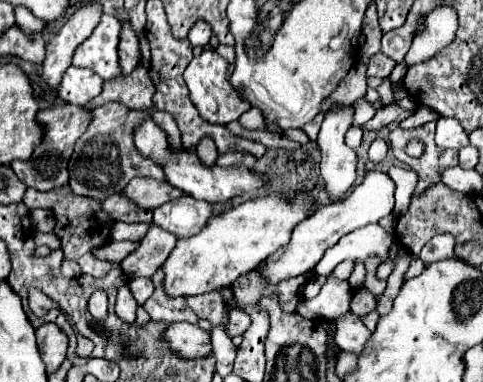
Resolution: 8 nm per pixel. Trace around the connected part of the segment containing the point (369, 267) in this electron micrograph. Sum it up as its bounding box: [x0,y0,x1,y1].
[364,257,386,299]

